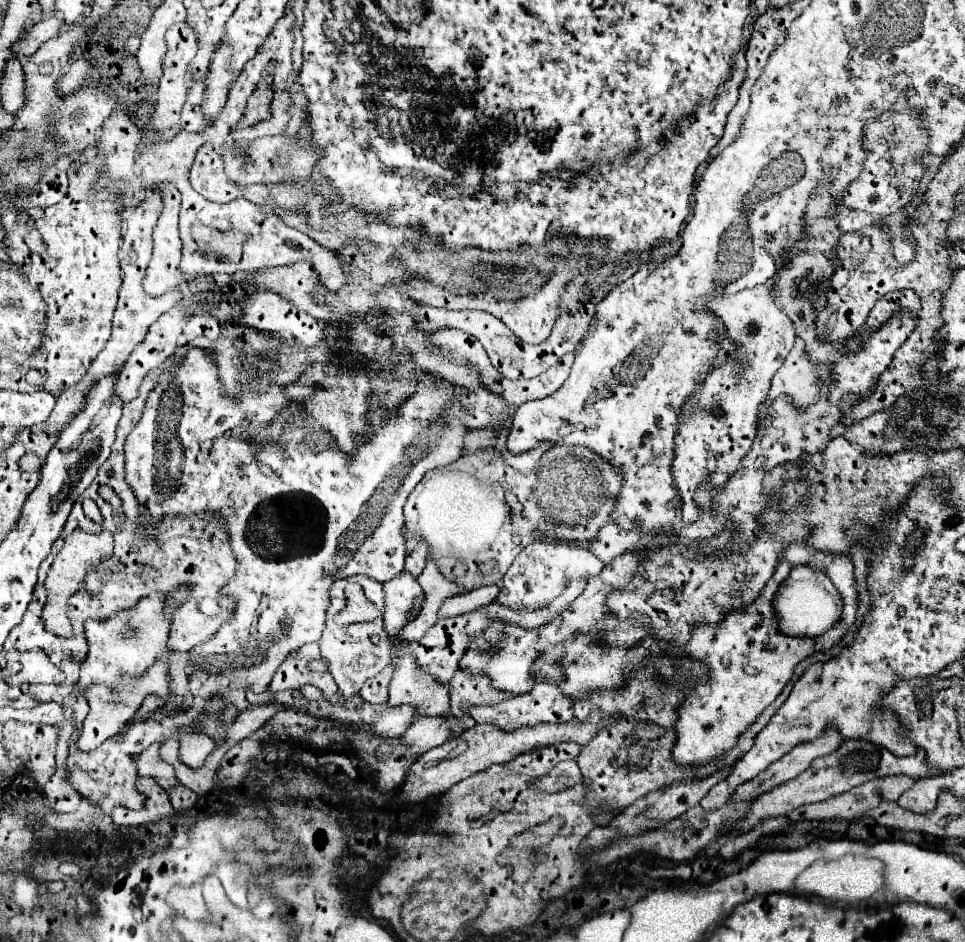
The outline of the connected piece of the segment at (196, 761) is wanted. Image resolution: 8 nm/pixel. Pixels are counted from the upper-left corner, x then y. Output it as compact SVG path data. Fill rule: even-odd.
M185 729L183 733L183 743L179 751L179 759L189 765L189 767L201 767L205 757L213 751L213 739L209 735L203 735L199 731Z

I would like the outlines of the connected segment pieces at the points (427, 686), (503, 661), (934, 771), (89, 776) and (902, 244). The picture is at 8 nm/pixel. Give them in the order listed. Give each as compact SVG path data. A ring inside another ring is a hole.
M397 639L393 643L393 679L389 685L389 705L397 707L397 705L415 705L419 709L419 715L449 715L449 691L443 683L437 681L437 677L433 677L427 669L423 669L417 661L417 657L413 653L403 653L403 645L407 643L407 639Z
M491 623L491 627L471 643L469 651L461 659L461 667L473 675L477 673L487 673L493 681L493 687L511 691L515 695L527 693L533 689L533 681L529 679L529 665L533 659L541 655L541 627L539 629L519 629L503 623Z
M849 739L845 741L835 753L819 757L811 763L811 767L807 771L803 771L801 775L797 775L795 779L771 789L765 795L759 795L753 801L753 807L747 815L747 819L737 823L737 831L749 831L753 825L757 825L761 819L773 817L773 815L787 815L791 813L795 807L807 805L807 803L817 803L817 801L825 801L833 795L845 793L865 781L871 781L875 777L891 777L891 775L909 775L913 779L921 779L921 777L937 777L943 771L937 767L929 767L927 763L927 755L925 751L917 751L915 755L909 757L897 757L893 755L889 749L881 749L881 745L875 745L871 741L863 741L863 739Z
M129 721L127 727L119 729L117 735L109 737L103 741L97 749L83 753L77 747L77 731L73 731L71 741L69 741L69 771L71 771L71 783L73 787L87 799L99 803L105 813L111 813L115 805L125 805L129 809L141 809L145 797L135 791L135 781L137 781L137 769L135 769L135 757L151 745L151 737L159 739L161 743L167 741L171 735L171 729L155 729L155 735L151 735L153 729L137 729L135 721Z
M893 237L893 249L895 249L895 257L897 257L899 263L911 261L911 257L913 257L913 245L909 243L909 237L905 237L903 241Z

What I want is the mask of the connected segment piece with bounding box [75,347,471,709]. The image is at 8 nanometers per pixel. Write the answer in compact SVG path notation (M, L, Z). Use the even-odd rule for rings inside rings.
M191 347L185 357L167 367L159 375L157 385L147 397L141 421L127 435L125 441L125 481L139 501L139 511L145 513L139 515L139 535L149 535L149 539L153 539L153 535L157 535L161 517L167 515L179 519L189 519L205 513L221 515L225 531L229 535L229 545L237 559L235 577L221 589L221 595L233 597L237 601L237 607L233 615L219 627L217 637L199 643L197 647L193 647L193 651L187 653L169 651L167 641L173 611L177 611L177 605L181 605L189 597L189 585L177 587L177 591L169 595L173 597L171 603L167 599L159 599L161 595L151 593L149 597L139 599L137 605L133 605L131 609L119 611L111 619L85 621L85 639L89 645L89 653L81 661L81 677L79 685L75 687L75 695L85 695L91 683L103 683L113 691L115 683L125 677L143 677L147 669L161 657L169 661L169 699L183 699L183 709L203 707L207 697L223 695L235 687L263 693L265 687L271 683L273 673L291 651L299 649L305 643L321 639L325 629L325 611L329 609L329 587L337 579L345 579L349 575L367 575L383 583L397 577L405 565L405 537L401 535L401 531L405 525L403 505L409 493L429 469L455 463L463 455L463 439L471 431L463 423L467 407L459 403L461 397L471 395L467 387L451 385L447 381L437 385L435 375L429 371L413 371L413 375L417 379L417 391L401 401L397 409L389 411L387 405L371 403L367 371L363 367L347 369L349 379L345 391L341 391L339 415L345 415L345 419L349 417L349 423L329 425L329 431L337 439L339 451L343 451L347 457L339 457L339 461L337 457L329 459L327 477L327 473L319 473L319 459L315 459L315 455L299 461L299 453L295 451L293 455L289 455L289 459L279 451L271 451L271 447L255 451L247 445L247 439L251 439L255 433L259 435L263 431L263 425L277 415L277 391L283 385L271 381L269 389L257 395L255 407L239 407L237 401L229 401L223 395L219 367L215 365L211 351ZM371 413L381 415L383 423L379 429L373 431L371 437L365 437L365 429L373 427Z

